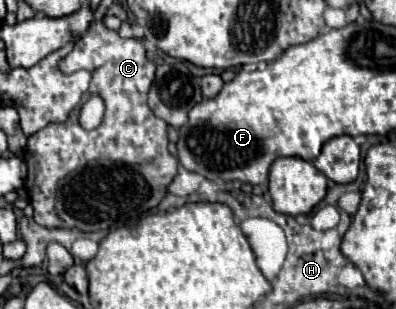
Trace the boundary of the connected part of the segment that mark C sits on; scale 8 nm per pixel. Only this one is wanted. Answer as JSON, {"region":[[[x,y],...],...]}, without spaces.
{"region":[[[100,20],[92,22],[92,28],[82,36],[74,50],[60,60],[62,72],[88,70],[92,74],[90,88],[84,94],[84,100],[90,94],[100,94],[106,102],[106,114],[98,128],[84,130],[78,124],[80,106],[74,108],[68,120],[60,124],[44,126],[36,136],[28,138],[28,178],[26,190],[30,194],[30,204],[34,208],[34,220],[46,228],[64,228],[54,208],[54,196],[58,182],[72,170],[84,166],[90,160],[112,160],[126,164],[152,162],[164,172],[178,172],[178,160],[168,152],[168,126],[164,120],[156,118],[148,108],[148,88],[156,76],[156,64],[146,56],[144,42],[138,38],[120,38],[116,30],[108,30]]]}

